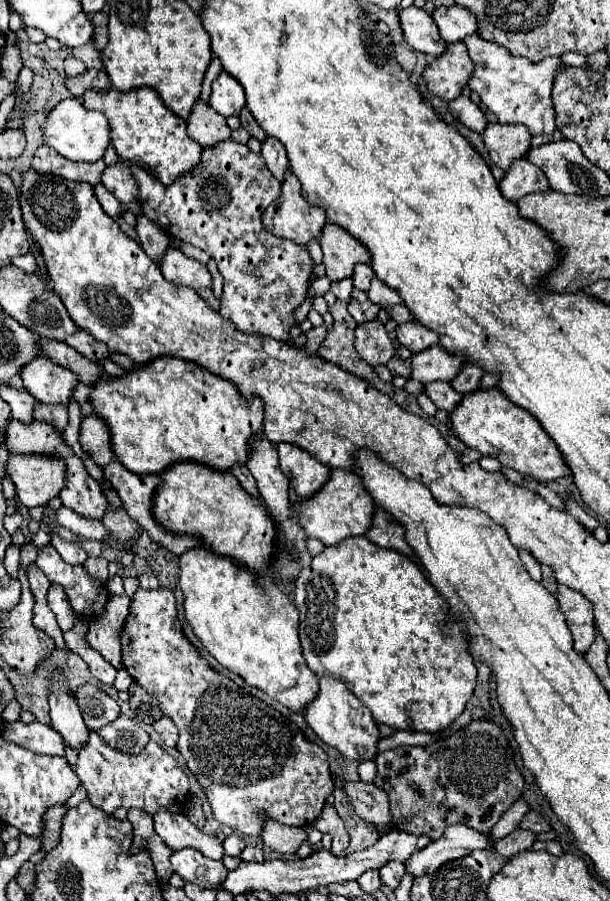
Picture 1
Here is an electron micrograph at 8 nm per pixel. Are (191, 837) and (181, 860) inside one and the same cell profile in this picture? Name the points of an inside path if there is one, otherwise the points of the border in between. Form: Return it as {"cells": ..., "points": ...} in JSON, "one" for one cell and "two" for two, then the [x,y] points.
{"cells":"two","points":[[173,852],[181,851],[185,848],[191,847],[193,850],[200,851],[200,853],[205,858],[215,859],[217,862],[220,862],[222,860]]}

